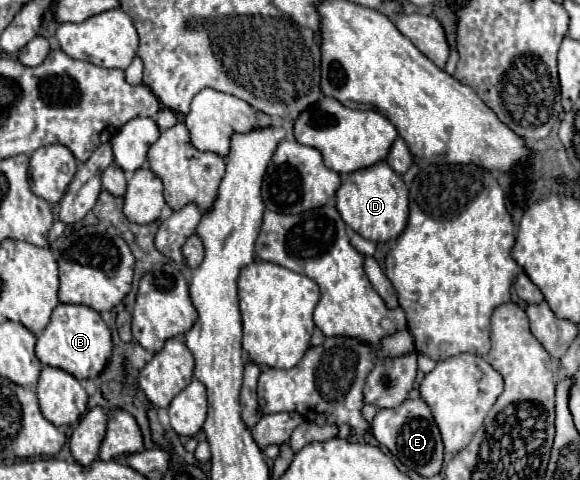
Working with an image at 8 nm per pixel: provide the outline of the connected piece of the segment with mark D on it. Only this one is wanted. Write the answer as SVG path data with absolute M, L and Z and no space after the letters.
M380 161L368 169L354 171L344 177L336 191L336 209L344 223L368 241L384 243L396 239L408 221L408 189L400 175L396 175L386 161Z

